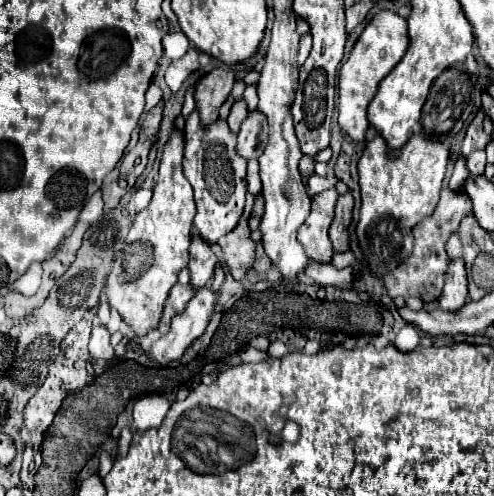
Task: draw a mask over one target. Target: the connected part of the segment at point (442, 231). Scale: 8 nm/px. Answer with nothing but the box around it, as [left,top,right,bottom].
[385,187,473,303]

